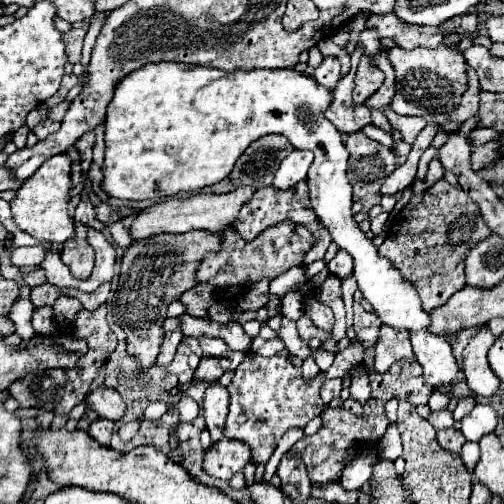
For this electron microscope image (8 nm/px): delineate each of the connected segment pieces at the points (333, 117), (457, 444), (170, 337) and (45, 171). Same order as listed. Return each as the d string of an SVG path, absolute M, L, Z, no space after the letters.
M358 42L355 51L350 56L351 69L348 76L344 76L344 88L338 88L334 92L334 102L324 112L324 116L346 134L360 132L362 128L372 124L372 114L364 104L352 102L352 90L354 90L354 79L361 56L364 54L361 44Z
M448 428L448 430L438 430L438 442L444 450L450 450L452 454L460 454L466 438L460 430L454 430L454 428Z
M180 328L166 334L166 338L164 338L164 342L162 342L162 348L160 348L160 356L158 356L158 364L160 364L160 366L166 368L166 366L172 362L174 354L176 354L176 348L178 348L178 344L182 342L182 338L184 338L184 334L182 334Z
M66 154L52 156L34 172L34 176L28 178L28 182L18 190L18 196L10 202L12 216L18 228L28 232L36 240L64 244L66 240L74 238L74 220L68 214L68 200L72 190L70 164L72 162Z

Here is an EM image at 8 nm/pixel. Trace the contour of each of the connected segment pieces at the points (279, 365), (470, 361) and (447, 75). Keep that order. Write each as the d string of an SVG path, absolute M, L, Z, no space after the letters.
M354 338L344 350L336 352L336 360L328 372L322 372L312 382L304 382L300 368L296 368L288 358L284 358L284 354L276 358L264 358L254 356L254 352L248 352L236 368L232 384L228 386L230 414L226 418L224 436L248 444L252 448L254 464L266 464L274 454L278 440L288 428L304 428L314 416L320 416L324 412L326 404L320 398L322 382L328 378L344 378L348 370L362 364L362 358L364 346Z
M484 328L464 348L464 374L468 378L468 386L478 396L486 398L492 398L500 388L500 378L492 372L486 360L486 354L494 340L494 334L488 332L488 328Z
M448 46L440 48L414 48L402 50L394 48L388 54L396 70L396 94L392 98L392 110L402 116L430 116L430 114L450 114L458 104L462 94L468 90L468 72L464 56L450 50Z

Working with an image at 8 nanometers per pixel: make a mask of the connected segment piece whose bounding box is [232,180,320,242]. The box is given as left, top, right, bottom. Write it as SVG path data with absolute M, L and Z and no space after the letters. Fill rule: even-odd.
M298 182L296 186L288 188L288 190L276 190L276 186L266 186L266 188L260 188L252 194L252 198L240 208L238 216L234 218L232 222L232 228L244 238L244 240L254 240L256 234L260 234L262 230L270 228L270 226L276 226L278 222L284 222L284 220L290 220L294 224L300 224L300 226L306 226L312 236L314 236L314 242L318 242L320 238L320 226L318 226L318 218L310 206L310 196L308 196L308 182Z

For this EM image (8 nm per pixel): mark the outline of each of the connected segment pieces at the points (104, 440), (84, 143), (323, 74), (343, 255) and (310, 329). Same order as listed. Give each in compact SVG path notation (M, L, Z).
M98 418L98 420L88 428L88 434L90 434L96 442L100 442L100 446L110 446L112 428L114 428L114 424L112 424L110 420Z
M92 132L84 134L84 136L80 138L80 142L76 142L76 148L78 148L80 156L82 156L82 170L84 170L84 172L88 172L88 168L90 168L90 162L92 162L92 148L94 148L94 144L96 144L96 138L94 138Z
M326 56L324 62L314 70L314 78L326 88L334 88L340 80L340 62L332 56Z
M338 250L338 254L328 264L328 268L338 278L348 278L352 274L352 256L348 252L344 252L344 250Z
M306 314L296 322L296 326L298 326L298 332L300 332L300 336L304 340L310 340L310 338L330 338L332 336L332 332L326 332L326 330L316 328Z

